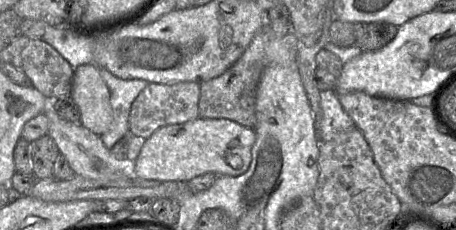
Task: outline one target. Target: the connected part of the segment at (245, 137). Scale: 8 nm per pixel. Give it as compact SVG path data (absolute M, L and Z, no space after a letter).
M199 116L185 123L163 126L144 139L133 162L134 173L143 179L181 182L189 182L204 173L239 176L250 166L255 140L253 128L229 119Z

